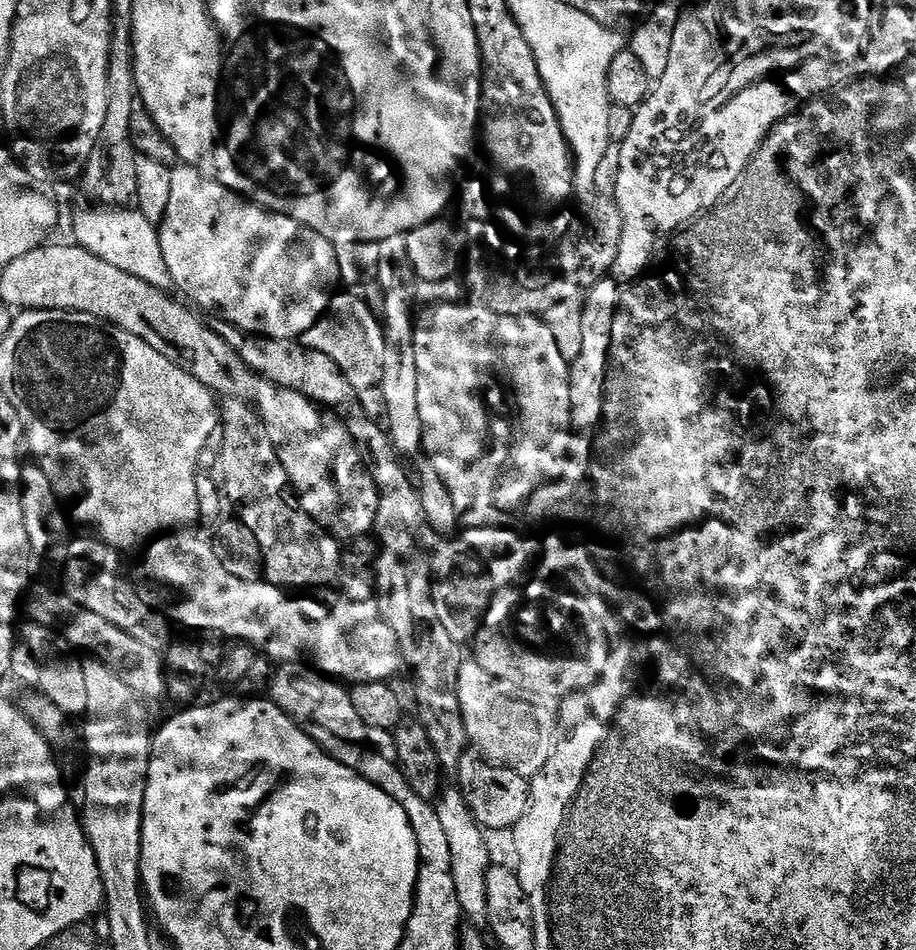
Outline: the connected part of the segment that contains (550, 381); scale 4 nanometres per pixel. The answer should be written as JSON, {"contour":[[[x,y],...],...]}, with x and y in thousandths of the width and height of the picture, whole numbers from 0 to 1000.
{"contour":[[[513,318],[507,320],[476,320],[452,337],[452,385],[456,396],[456,436],[461,440],[463,465],[461,476],[466,487],[472,489],[478,503],[487,509],[496,533],[503,541],[519,535],[543,535],[545,539],[558,540],[559,535],[575,532],[586,516],[594,509],[611,504],[616,488],[620,485],[620,469],[624,453],[624,424],[622,423],[622,381],[614,377],[609,360],[600,352],[600,343],[588,333],[553,333],[539,326],[522,324]]]}

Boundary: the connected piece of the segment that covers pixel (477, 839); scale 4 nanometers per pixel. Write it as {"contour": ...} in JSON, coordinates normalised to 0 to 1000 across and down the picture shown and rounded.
{"contour":[[[486,828],[483,841],[475,847],[478,862],[487,874],[487,883],[491,885],[491,907],[493,908],[493,923],[496,924],[496,937],[500,937],[500,949],[505,967],[515,975],[532,974],[532,918],[535,913],[533,905],[528,873],[521,867],[517,857],[507,843],[507,837],[501,828]]]}

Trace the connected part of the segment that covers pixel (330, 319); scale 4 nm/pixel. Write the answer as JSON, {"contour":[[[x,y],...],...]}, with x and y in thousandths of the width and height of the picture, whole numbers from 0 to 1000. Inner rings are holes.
{"contour":[[[376,305],[372,312],[364,311],[359,315],[358,324],[354,327],[354,332],[347,339],[343,339],[343,343],[338,343],[338,347],[334,347],[334,352],[326,354],[325,358],[333,366],[347,368],[347,373],[356,373],[356,377],[360,377],[360,381],[365,381],[365,385],[369,385],[369,389],[373,389],[378,402],[382,402],[384,408],[392,411],[394,408],[409,408],[414,405],[417,398],[417,385],[421,377],[419,342],[416,334],[406,328],[404,322],[392,311],[380,305]]]}

